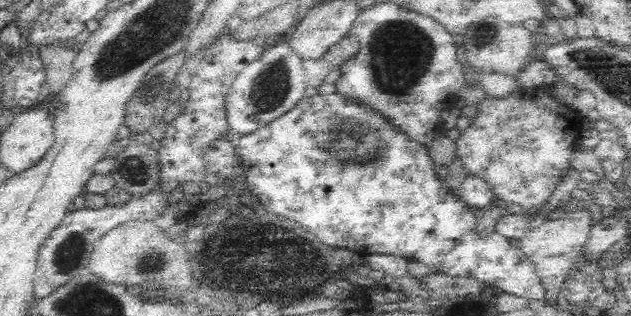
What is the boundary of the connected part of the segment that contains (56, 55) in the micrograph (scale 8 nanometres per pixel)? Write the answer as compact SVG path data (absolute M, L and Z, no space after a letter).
M47 45L41 48L41 57L49 92L61 93L72 77L75 52L63 45Z

